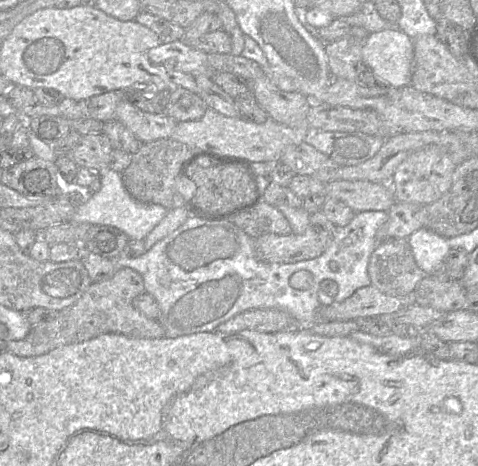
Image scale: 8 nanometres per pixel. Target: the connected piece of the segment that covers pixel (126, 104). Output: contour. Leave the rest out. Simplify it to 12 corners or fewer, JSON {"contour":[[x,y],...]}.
{"contour":[[126,97],[115,120],[142,144],[170,138],[178,124]]}

